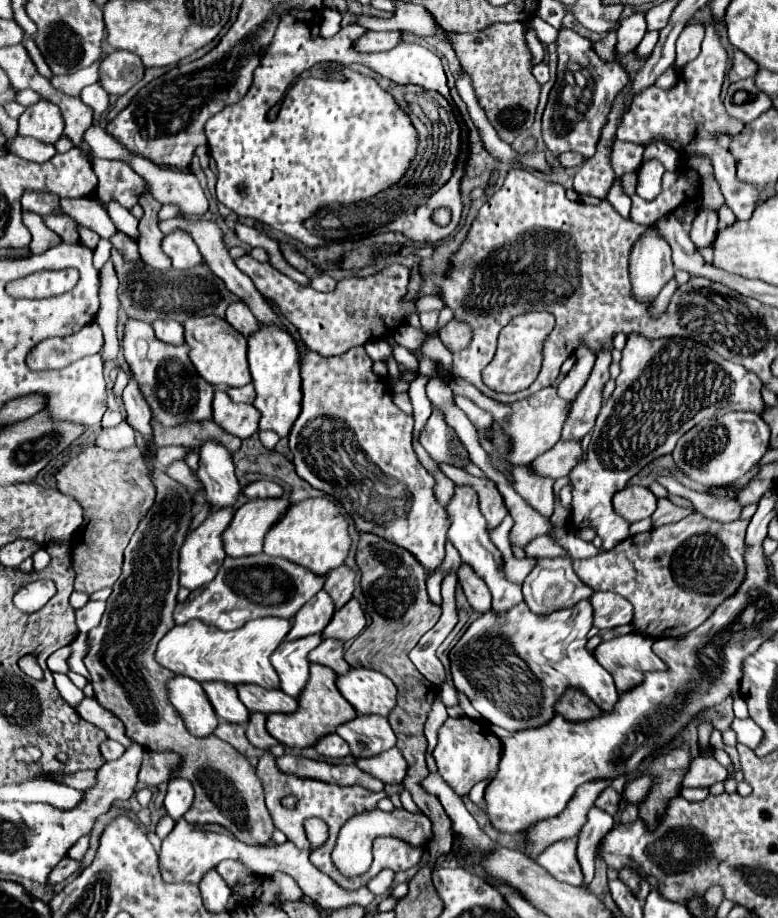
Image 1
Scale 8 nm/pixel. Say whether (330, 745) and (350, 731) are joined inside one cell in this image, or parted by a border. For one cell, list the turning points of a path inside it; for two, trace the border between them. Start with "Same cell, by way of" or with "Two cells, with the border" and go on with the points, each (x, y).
Two cells, with the border (335, 733), (337, 734), (337, 736), (340, 736), (343, 740), (345, 740), (345, 742), (349, 745), (350, 754)

